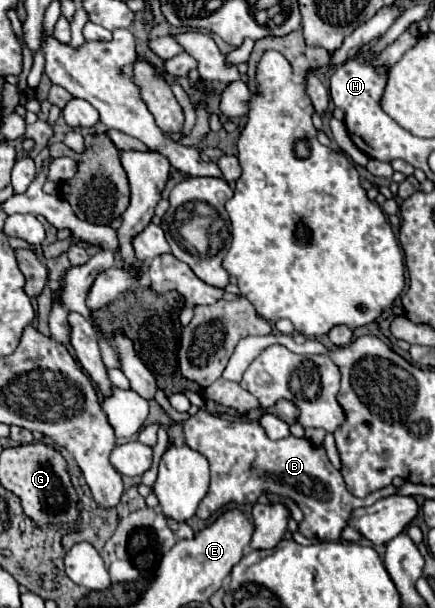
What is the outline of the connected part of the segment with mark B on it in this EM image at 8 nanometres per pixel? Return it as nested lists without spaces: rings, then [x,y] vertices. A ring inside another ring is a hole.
[[[199,410],[183,424],[185,444],[191,450],[203,454],[211,470],[211,486],[207,496],[201,500],[197,516],[207,520],[217,516],[227,504],[249,504],[255,506],[261,494],[289,496],[303,510],[303,522],[299,532],[305,538],[339,540],[341,530],[347,526],[347,518],[357,506],[371,506],[385,494],[395,494],[395,486],[381,488],[367,498],[349,494],[345,480],[339,470],[333,468],[323,448],[315,448],[307,438],[283,438],[269,440],[263,426],[257,422],[227,422],[219,416]]]

